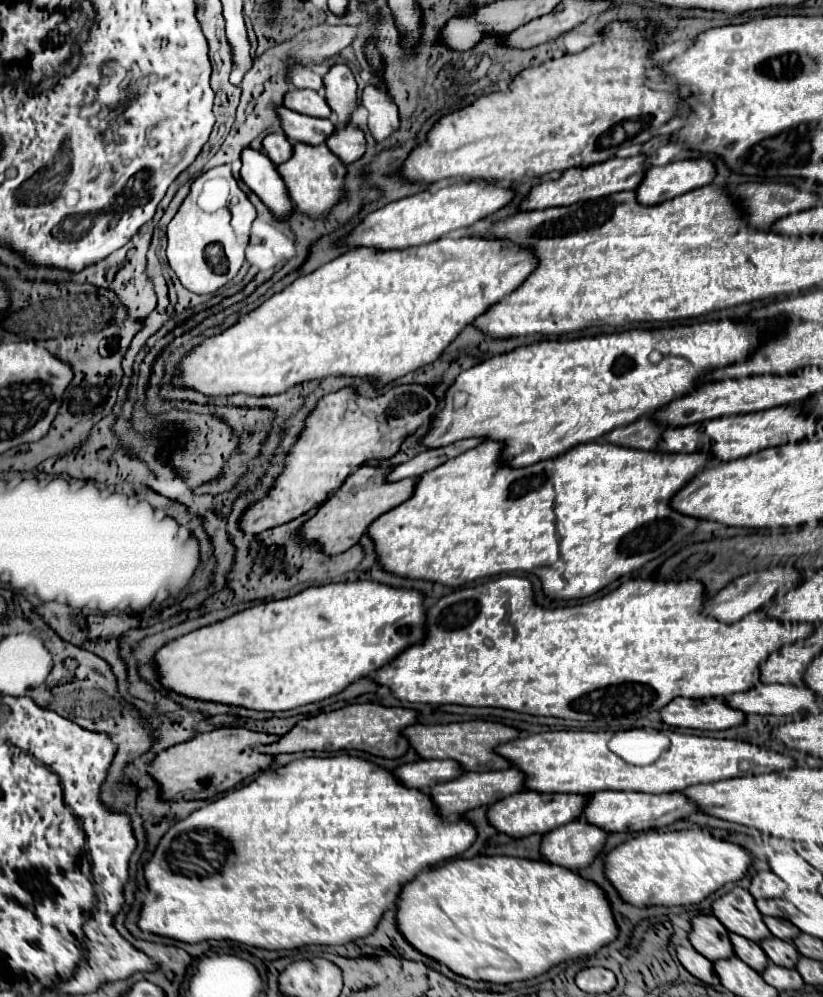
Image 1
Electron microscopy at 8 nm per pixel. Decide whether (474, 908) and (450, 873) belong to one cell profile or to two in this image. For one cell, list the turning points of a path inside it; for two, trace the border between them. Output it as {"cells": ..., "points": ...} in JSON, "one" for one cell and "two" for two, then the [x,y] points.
{"cells":"one","points":[[475,895]]}

